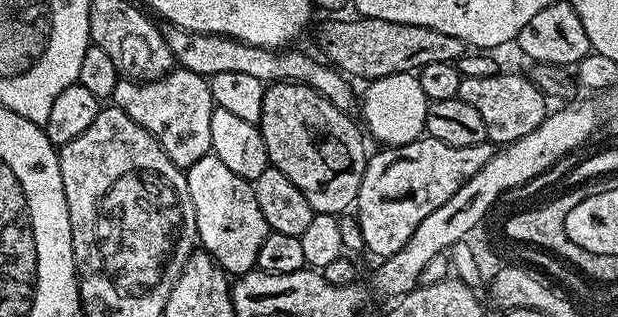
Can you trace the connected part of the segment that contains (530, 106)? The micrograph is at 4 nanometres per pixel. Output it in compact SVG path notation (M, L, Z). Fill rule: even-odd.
M500 72L493 76L462 77L457 97L467 104L471 104L471 108L475 108L475 112L479 112L479 116L483 116L483 124L487 124L487 139L490 143L508 144L514 142L523 136L527 136L527 132L535 132L535 128L539 128L539 124L543 124L547 113L547 107L545 107L547 96L533 83L532 78L524 73L521 74Z

